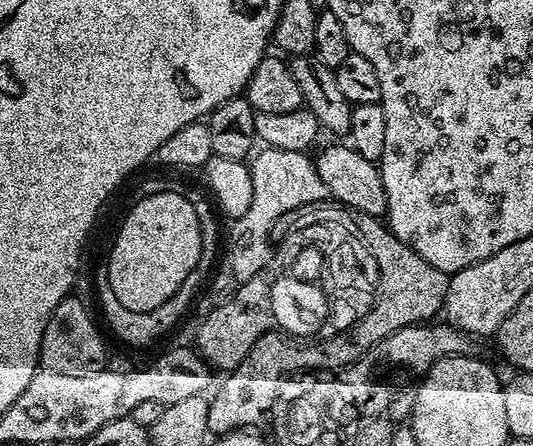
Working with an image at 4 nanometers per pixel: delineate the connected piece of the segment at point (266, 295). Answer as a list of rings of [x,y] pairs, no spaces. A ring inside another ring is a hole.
[[[270,269],[261,271],[247,283],[238,283],[234,288],[234,296],[209,308],[206,320],[198,327],[196,350],[211,368],[219,367],[222,373],[233,371],[240,365],[240,361],[244,361],[248,349],[256,345],[258,338],[275,326],[270,287],[276,275],[272,271]]]

